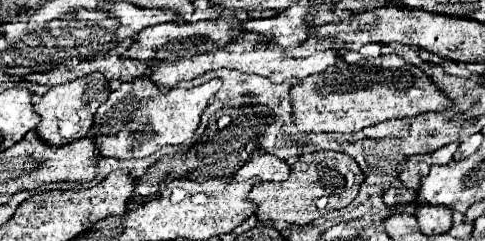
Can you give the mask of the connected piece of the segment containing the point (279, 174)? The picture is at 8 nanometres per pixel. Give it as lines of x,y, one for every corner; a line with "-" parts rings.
256,153
242,169
234,175
238,181
258,177
258,181
284,181
290,177
290,165
270,153

